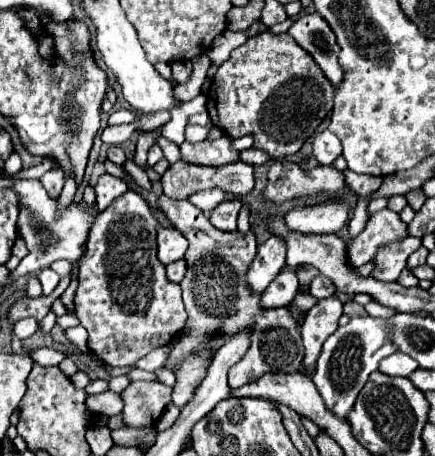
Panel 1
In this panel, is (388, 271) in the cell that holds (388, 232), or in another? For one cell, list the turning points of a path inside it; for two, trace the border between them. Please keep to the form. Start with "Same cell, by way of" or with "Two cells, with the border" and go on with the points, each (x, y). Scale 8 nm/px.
Two cells, with the border (373, 260), (382, 249), (386, 248), (388, 245), (391, 245), (392, 243), (403, 241), (403, 238), (408, 238), (409, 236)

